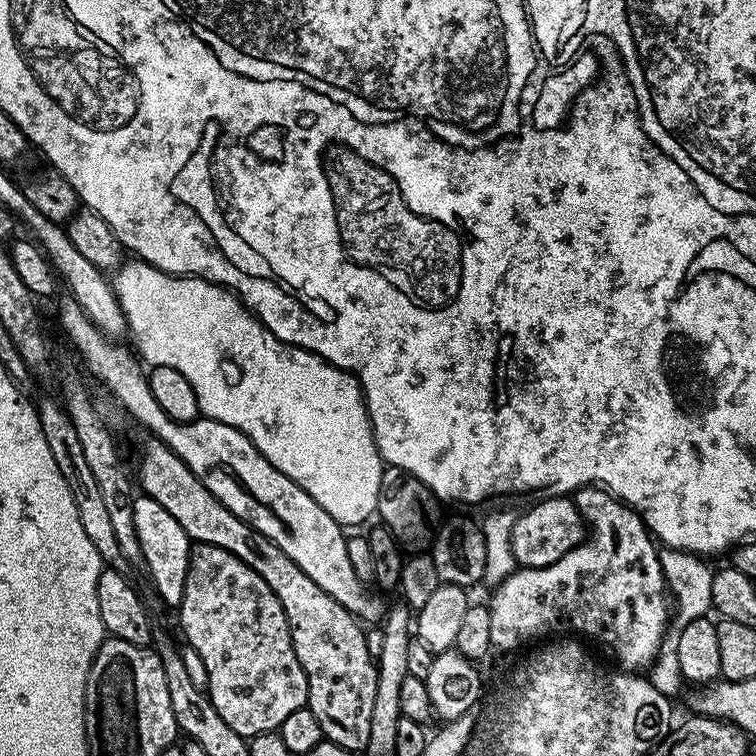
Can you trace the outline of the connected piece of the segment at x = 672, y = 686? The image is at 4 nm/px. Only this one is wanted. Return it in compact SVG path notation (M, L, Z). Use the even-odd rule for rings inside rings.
M663 547L659 551L659 564L662 566L665 587L668 588L673 601L674 608L678 610L678 617L673 617L668 631L660 643L660 653L656 656L651 668L647 671L646 679L651 682L656 690L664 697L674 700L677 699L684 679L680 670L678 661L678 645L680 634L691 621L707 617L713 609L711 597L711 583L713 582L713 569L707 567L707 564L701 557L695 553L678 551L676 548Z

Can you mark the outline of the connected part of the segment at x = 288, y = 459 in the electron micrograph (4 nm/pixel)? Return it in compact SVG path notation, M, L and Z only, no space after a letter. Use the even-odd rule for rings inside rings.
M132 258L115 269L114 287L128 323L128 332L130 337L132 336L133 342L131 341L131 343L134 345L139 359L145 365L174 366L174 370L178 370L178 374L184 375L186 382L190 382L190 386L194 386L198 406L207 419L226 422L226 426L234 426L238 430L242 430L242 434L246 434L250 438L250 442L254 442L256 449L271 464L278 470L282 470L282 474L286 474L286 478L290 478L295 484L302 486L302 490L306 490L306 494L310 494L310 498L314 498L314 502L318 502L318 506L322 506L322 510L326 510L326 514L330 514L330 518L334 518L341 526L360 524L363 520L370 519L371 516L373 519L378 502L378 490L386 465L380 458L380 451L376 449L376 436L372 433L368 405L364 402L364 392L360 388L360 381L352 373L345 372L342 368L336 368L306 348L296 348L293 344L282 342L257 316L252 315L252 311L240 301L240 297L236 293L229 292L219 284L201 280L198 276L171 276L169 272L158 270L153 264L146 264L139 258Z

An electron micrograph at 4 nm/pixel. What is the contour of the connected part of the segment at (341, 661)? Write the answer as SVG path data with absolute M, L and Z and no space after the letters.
M148 438L136 472L134 468L134 476L138 481L139 491L145 496L154 498L158 506L164 507L178 522L178 526L186 530L189 541L198 544L213 544L222 550L230 550L239 560L246 562L250 570L259 574L266 582L266 586L270 586L270 590L274 590L286 614L294 654L298 654L298 662L306 674L308 683L306 706L312 711L314 718L318 718L318 726L322 726L324 731L324 740L329 744L344 748L350 754L363 753L370 738L370 718L374 714L374 694L378 690L378 678L376 677L378 664L367 652L365 629L361 621L347 612L330 594L326 594L326 590L322 590L322 586L318 586L314 578L307 576L278 545L270 542L266 534L254 530L249 524L242 522L242 518L226 510L226 506L222 506L222 502L218 502L218 498L214 498L214 494L210 494L210 490L202 486L200 479L186 466L186 462L182 462L182 458L178 458L178 454L174 454L174 450L170 450L170 446L166 446L161 440Z

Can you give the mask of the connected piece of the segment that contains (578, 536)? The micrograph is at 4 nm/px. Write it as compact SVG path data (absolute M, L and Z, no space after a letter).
M548 494L537 499L533 508L528 508L517 515L512 533L510 534L510 546L512 547L513 558L516 559L520 568L545 568L562 554L574 550L583 542L586 535L586 525L576 508L575 499L564 494Z

